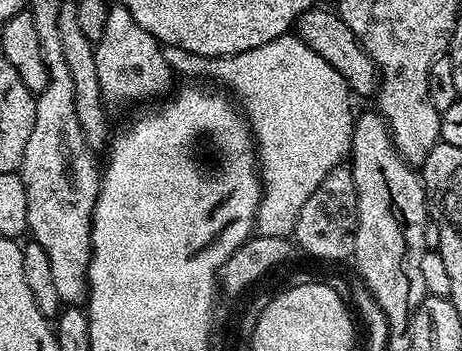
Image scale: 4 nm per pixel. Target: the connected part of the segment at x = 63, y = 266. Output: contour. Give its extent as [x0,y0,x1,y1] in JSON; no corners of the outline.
[17,53,100,305]

